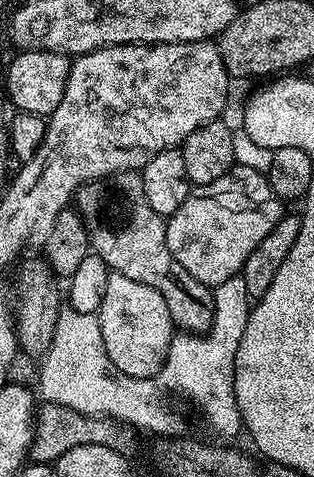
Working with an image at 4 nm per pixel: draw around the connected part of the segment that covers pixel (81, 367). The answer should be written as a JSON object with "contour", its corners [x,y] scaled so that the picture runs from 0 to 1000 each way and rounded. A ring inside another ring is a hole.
{"contour":[[[226,648],[194,656],[166,727],[124,761],[131,839],[220,853],[264,870],[363,878],[436,906],[475,904],[484,912],[535,912],[573,895],[487,797],[401,790],[357,763],[350,748],[338,748],[338,723],[325,723],[325,690],[306,660]]]}

